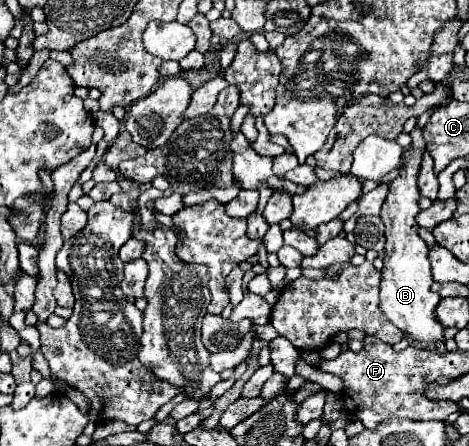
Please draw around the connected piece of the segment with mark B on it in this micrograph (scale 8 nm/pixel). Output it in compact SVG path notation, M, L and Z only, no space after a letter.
M408 149L404 153L404 171L400 177L396 177L390 183L390 193L382 205L382 223L386 225L386 257L384 257L384 269L382 269L382 283L380 283L380 309L382 313L410 339L422 341L422 343L438 343L444 341L444 325L436 317L436 307L440 303L440 295L434 293L430 287L434 283L432 269L426 257L426 243L418 235L418 223L416 215L420 211L418 199L420 189L416 185L418 177L418 165L422 151Z

